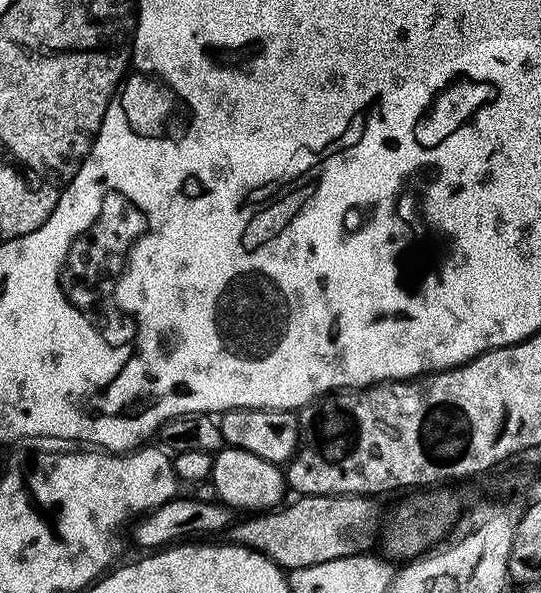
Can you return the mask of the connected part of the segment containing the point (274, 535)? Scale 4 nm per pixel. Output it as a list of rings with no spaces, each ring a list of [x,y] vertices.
[[[300,495],[294,501],[296,503],[288,507],[283,505],[266,513],[253,513],[240,523],[239,520],[232,522],[229,528],[230,542],[269,557],[275,566],[282,567],[287,573],[366,552],[374,539],[376,542],[381,529],[381,517],[379,519],[379,507],[375,504],[378,502],[374,498],[366,495]]]

